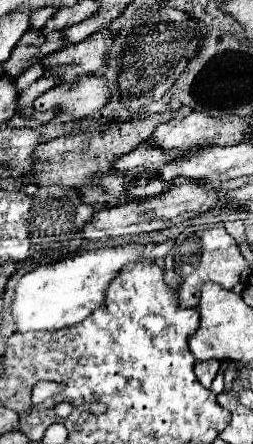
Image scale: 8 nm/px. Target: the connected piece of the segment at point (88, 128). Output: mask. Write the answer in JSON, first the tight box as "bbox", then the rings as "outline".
{"bbox":[31,108,191,188],"outline":[[[181,108],[181,110],[175,110],[175,112],[163,112],[163,114],[151,114],[151,116],[145,116],[145,118],[137,118],[137,120],[131,120],[131,122],[107,122],[103,124],[101,120],[93,120],[93,118],[87,118],[87,120],[79,120],[77,126],[73,126],[73,134],[63,134],[61,138],[53,138],[49,142],[43,142],[39,148],[35,148],[35,164],[31,168],[33,172],[33,182],[37,186],[65,186],[65,188],[77,188],[79,184],[83,184],[87,178],[91,178],[93,174],[97,172],[107,172],[113,168],[113,162],[117,158],[121,158],[123,154],[129,154],[131,150],[135,150],[141,142],[145,142],[151,132],[171,120],[171,118],[183,118],[191,112],[191,108]]]}

